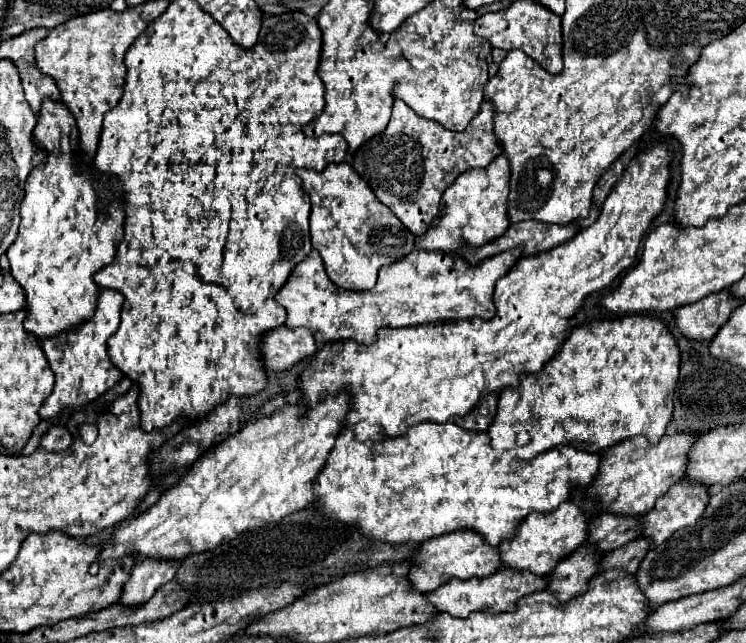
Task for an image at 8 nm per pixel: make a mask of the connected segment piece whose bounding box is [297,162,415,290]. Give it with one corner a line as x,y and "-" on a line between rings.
349,162
343,164
331,164
323,172
313,172
307,168
297,170
297,176
303,180
303,188
307,194
311,194
311,213
309,217
310,238
313,248
321,254
325,272
337,286
345,290
371,290
377,282
377,270
385,264
393,264
401,258
405,258
415,248
415,238
405,230
403,222
377,200
371,186
349,166

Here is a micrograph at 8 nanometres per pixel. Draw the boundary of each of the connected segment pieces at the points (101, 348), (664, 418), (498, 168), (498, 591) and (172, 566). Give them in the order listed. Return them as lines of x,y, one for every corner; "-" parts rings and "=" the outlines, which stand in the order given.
101,290
99,302
95,308
95,314
89,322
81,322
57,336
41,338
43,352
49,360
49,366
55,374
55,388
51,396
41,406
41,418
43,420
57,420
61,408
79,408
91,400
95,400
99,394
115,386
123,372
113,366
109,354
107,354
107,338
119,328
119,314
125,298
121,298
121,292
117,290
=
627,314
627,316
617,316
617,318
611,318
611,320
593,320
589,324
577,326
575,330
571,330
571,334
563,342
561,350
557,352
557,356
553,356
553,360
549,360
541,372
521,378
519,388
515,388
515,390
505,388
499,394
497,414
495,414
493,422
487,428
487,434
491,438
491,446
495,450
513,450
513,448
517,448
517,450
521,450
521,452
517,452
517,456
521,460
531,460
537,454
543,454
543,452
559,446
559,444
569,444
569,446
575,446
575,448
581,448
581,450
587,450
587,452
599,452
599,450
615,446
615,442
623,442
623,440
633,438
637,434
643,434
651,444
655,444
665,434
667,424
669,424
671,414
673,414
673,390
675,390
675,384
677,384
677,376
679,376
679,348
673,340
671,332
665,328
665,324
661,320
655,320
655,318
643,316
643,314
633,314
633,316
=
499,154
493,162
485,168
467,170
445,190
445,198
441,200
441,218
433,224
425,238
417,238
417,248
421,250
443,250
451,252
457,250
457,242
463,238
469,246
483,246
493,238
499,238
509,228
509,214
507,214
507,196
509,196
509,180
511,168
509,158
=
499,570
485,578
469,578
469,580
455,578
425,596
439,612
449,612
451,616
467,618
471,612
477,610
491,612
491,614
501,610
513,610
513,602
541,590
541,582
545,582
545,578
533,578
533,574
513,574
513,570
=
139,562
133,566
129,580
123,584
119,604
141,606
145,604
163,584
167,584
177,572
177,562

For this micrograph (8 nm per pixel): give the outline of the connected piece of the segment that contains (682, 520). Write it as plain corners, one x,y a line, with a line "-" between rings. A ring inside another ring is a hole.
679,482
673,484
673,486
669,488
669,492
663,494
661,498
657,498
655,506
653,506
647,514
643,514
643,516
639,518
639,526
641,526
641,530
643,530
641,536
643,536
645,540
649,540
651,546
663,544
663,542
665,542
667,538
671,538
671,534
677,532
679,528
685,528
685,526
691,526
693,522
697,522
699,516
701,516
703,510
705,510
707,502
709,502
709,492
707,492
707,488
703,488
703,486
681,486

